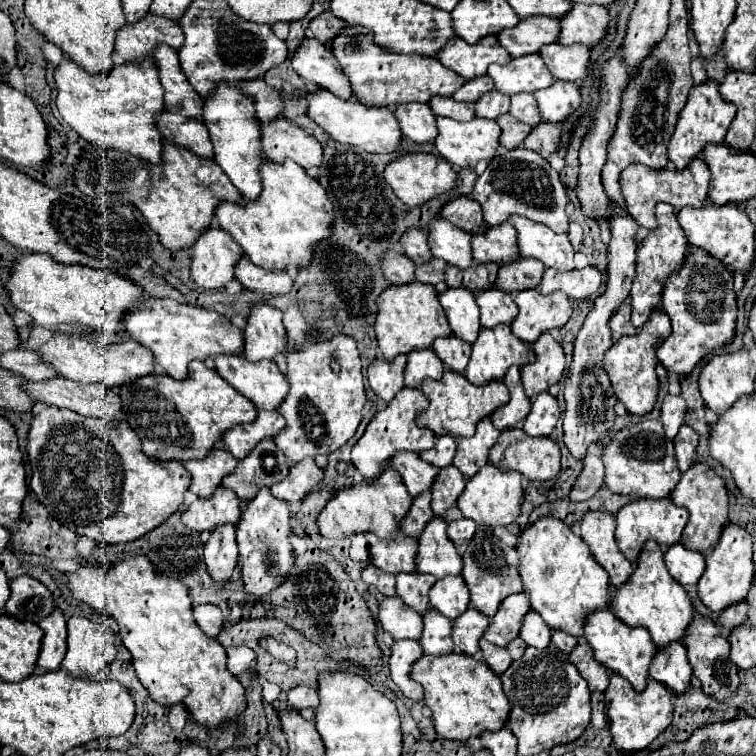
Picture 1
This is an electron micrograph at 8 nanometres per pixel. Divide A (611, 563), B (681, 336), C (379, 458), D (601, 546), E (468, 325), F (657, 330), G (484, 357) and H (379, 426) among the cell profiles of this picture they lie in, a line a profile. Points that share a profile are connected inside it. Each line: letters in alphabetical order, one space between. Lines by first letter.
A D
B
C H
E
F
G

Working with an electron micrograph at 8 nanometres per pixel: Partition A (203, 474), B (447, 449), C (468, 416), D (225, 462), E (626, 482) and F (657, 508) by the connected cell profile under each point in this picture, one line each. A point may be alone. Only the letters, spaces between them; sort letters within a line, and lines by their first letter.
A D
B
C
E
F

